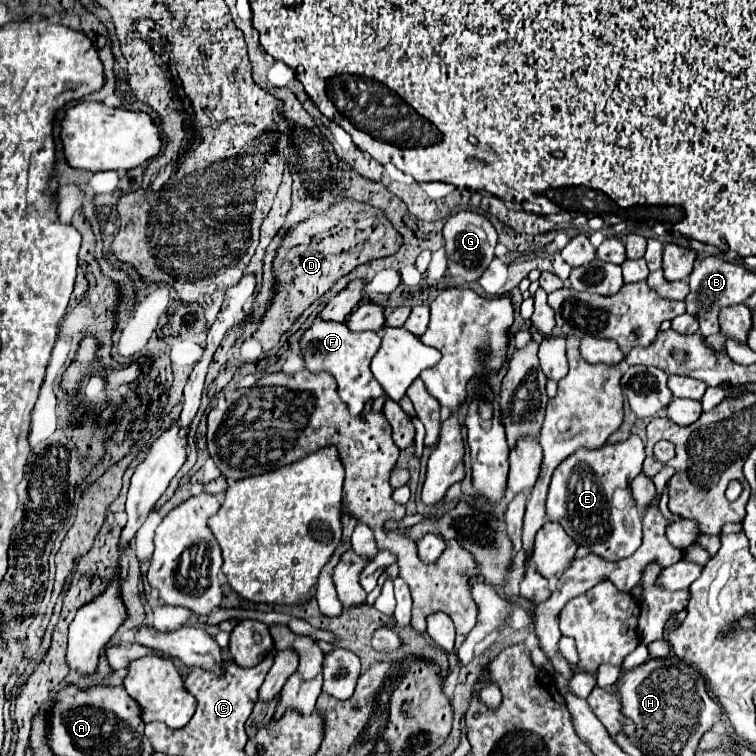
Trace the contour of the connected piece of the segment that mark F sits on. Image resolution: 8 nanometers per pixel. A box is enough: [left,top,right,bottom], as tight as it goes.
[300,318,384,416]

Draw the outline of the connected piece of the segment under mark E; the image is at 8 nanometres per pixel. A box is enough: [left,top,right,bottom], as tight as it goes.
[546,434,644,560]

